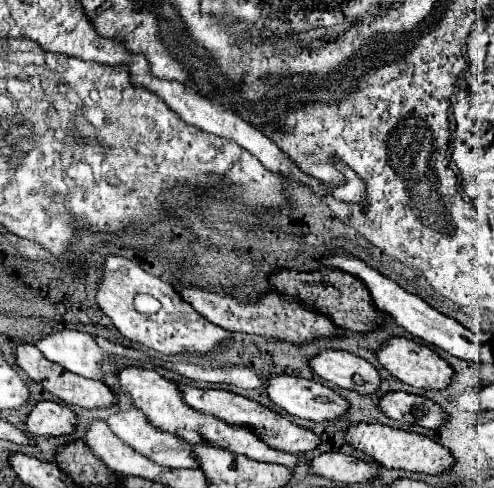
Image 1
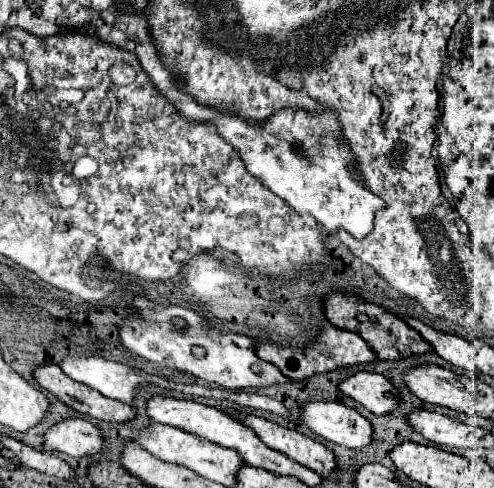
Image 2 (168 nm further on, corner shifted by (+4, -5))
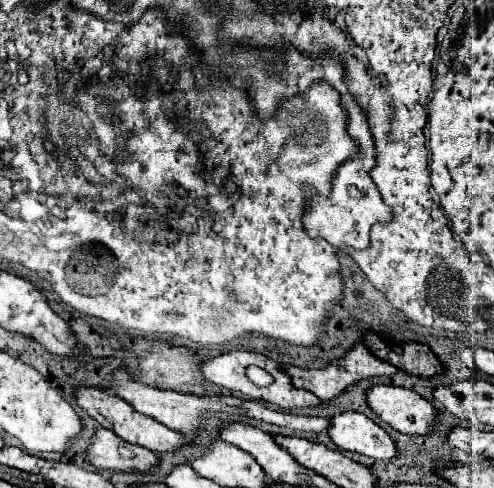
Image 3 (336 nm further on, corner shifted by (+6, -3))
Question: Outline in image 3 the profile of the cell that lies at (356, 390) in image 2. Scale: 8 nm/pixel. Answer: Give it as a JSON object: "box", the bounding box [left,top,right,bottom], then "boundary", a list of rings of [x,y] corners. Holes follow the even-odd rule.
{"box":[368,386,438,436],"boundary":[[[374,386],[368,390],[370,408],[394,430],[408,436],[426,436],[434,430],[438,410],[418,392],[398,386]]]}

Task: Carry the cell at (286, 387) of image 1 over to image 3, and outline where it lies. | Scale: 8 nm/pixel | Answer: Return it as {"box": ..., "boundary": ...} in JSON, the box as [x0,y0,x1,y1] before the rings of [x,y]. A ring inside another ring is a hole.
{"box":[328,412,398,460],"boundary":[[[358,412],[334,416],[328,434],[342,450],[358,452],[376,460],[392,460],[398,456],[396,442],[378,424]]]}

